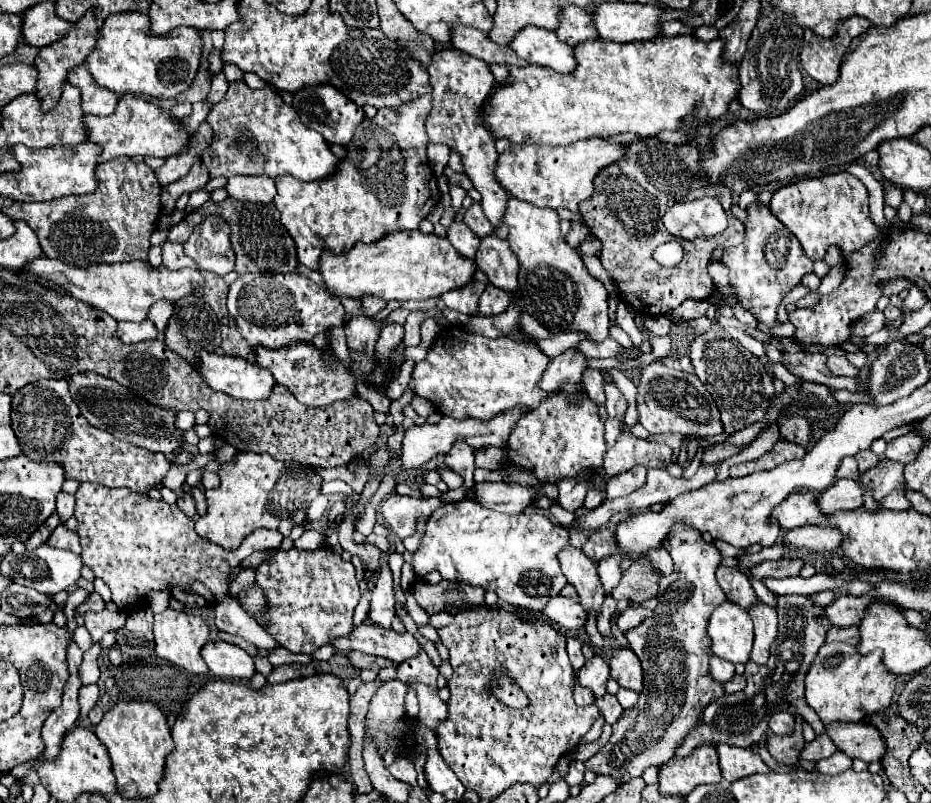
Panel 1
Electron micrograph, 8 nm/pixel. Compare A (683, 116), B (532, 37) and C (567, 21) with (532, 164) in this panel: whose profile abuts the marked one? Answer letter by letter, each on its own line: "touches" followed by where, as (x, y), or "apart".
A: touches (559, 145)
B: apart
C: apart

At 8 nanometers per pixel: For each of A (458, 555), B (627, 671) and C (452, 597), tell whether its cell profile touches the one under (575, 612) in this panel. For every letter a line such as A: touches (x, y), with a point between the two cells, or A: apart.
A: touches (548, 602)
B: apart
C: apart

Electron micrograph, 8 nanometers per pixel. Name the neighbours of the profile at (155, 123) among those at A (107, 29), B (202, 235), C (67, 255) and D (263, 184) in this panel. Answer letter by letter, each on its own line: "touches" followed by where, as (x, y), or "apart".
A: touches (133, 94)
B: apart
C: touches (114, 157)
D: apart

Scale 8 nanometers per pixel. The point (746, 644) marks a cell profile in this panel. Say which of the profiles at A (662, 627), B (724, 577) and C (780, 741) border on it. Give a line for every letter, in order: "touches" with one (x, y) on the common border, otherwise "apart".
A: touches (707, 624)
B: touches (737, 604)
C: apart

